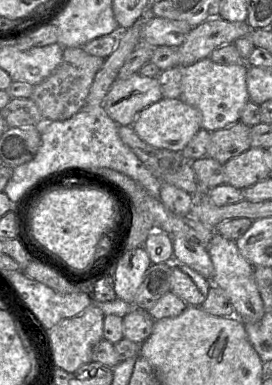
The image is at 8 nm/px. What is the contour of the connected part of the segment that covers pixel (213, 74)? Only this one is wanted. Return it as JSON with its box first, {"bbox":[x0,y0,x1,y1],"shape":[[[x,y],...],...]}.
{"bbox":[179,58,250,132],"shape":[[[209,58],[182,68],[182,91],[179,98],[200,111],[202,115],[201,129],[213,132],[240,121],[241,111],[250,101],[246,85],[247,70],[246,62],[221,65]]]}

